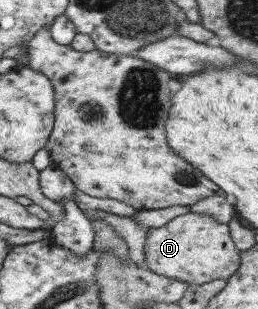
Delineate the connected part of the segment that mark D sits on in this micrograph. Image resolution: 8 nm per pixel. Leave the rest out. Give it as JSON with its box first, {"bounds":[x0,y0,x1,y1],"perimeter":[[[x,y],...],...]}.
{"bounds":[142,212,239,285],"perimeter":[[[189,212],[174,217],[164,226],[149,229],[142,249],[143,268],[194,285],[227,279],[239,265],[239,251],[230,238],[228,225],[216,221],[212,215]]]}

